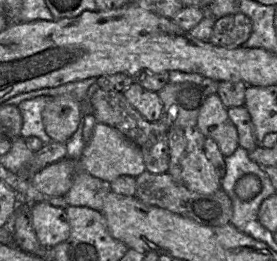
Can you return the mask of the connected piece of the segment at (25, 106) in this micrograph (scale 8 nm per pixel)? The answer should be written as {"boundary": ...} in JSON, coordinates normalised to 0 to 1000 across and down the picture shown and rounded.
{"boundary":[[[134,368],[76,391],[65,410],[79,441],[79,490],[72,525],[137,525],[155,552],[191,540],[166,510],[152,460],[152,429],[184,368]]]}

